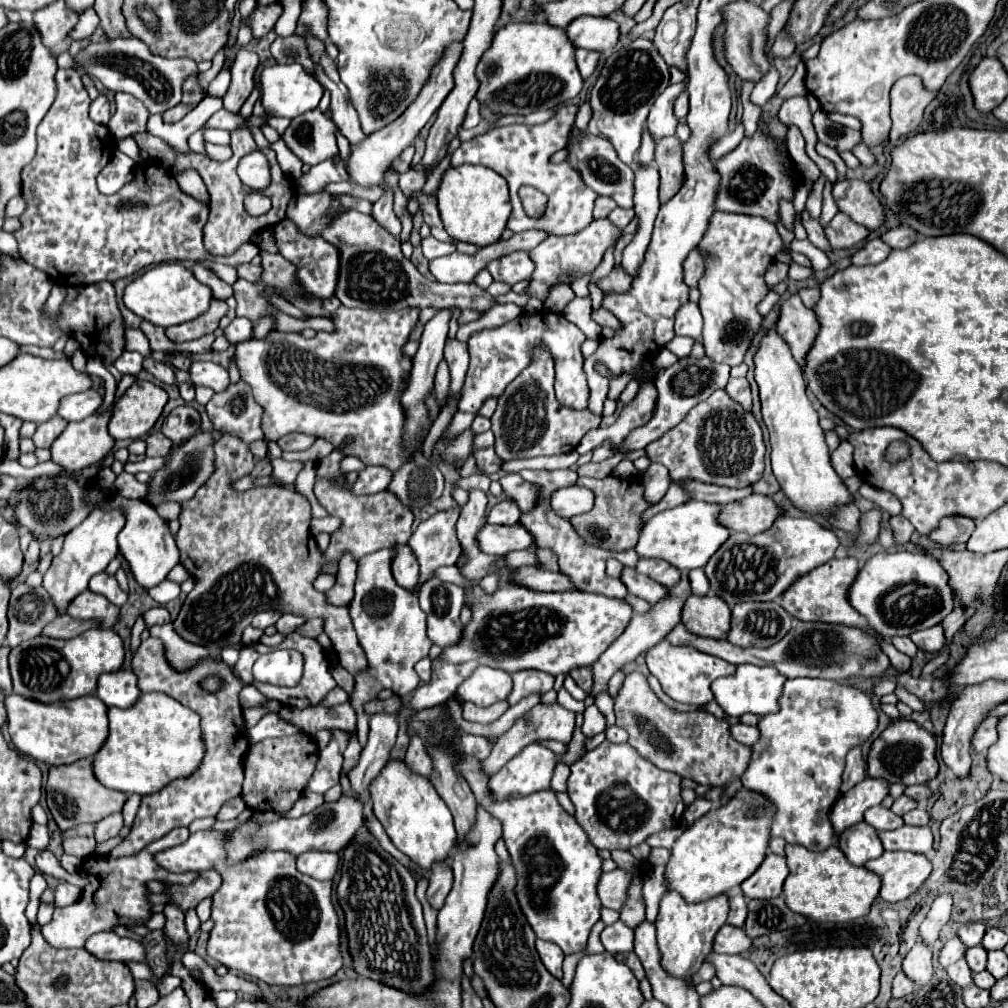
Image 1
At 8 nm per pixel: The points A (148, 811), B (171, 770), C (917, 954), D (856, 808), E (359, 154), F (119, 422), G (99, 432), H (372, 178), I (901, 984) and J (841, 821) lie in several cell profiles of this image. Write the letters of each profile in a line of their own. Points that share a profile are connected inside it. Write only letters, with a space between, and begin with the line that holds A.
A
B
C
D J
E H
F
G
I

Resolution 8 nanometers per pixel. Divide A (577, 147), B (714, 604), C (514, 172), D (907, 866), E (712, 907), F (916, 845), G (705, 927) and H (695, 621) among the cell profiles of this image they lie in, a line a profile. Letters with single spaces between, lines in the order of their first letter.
A
B H
C
D
E G
F

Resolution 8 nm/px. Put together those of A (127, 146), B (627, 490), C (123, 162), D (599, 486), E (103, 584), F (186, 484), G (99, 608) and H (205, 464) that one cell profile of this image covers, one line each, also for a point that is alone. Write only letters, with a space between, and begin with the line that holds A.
A
B D
C
E
F H
G

